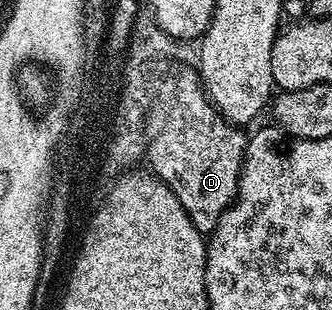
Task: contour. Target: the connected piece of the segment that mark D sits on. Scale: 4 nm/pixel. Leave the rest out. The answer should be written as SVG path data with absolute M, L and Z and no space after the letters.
M194 79L183 82L182 89L178 92L178 105L175 106L174 113L170 116L170 121L168 121L155 136L153 133L152 139L149 141L148 162L150 160L151 166L149 165L149 167L152 169L153 175L164 181L176 194L176 198L180 198L180 206L184 206L188 218L192 218L192 226L196 226L196 230L200 233L209 234L213 232L218 224L219 218L230 209L230 205L238 198L238 183L242 177L242 163L246 157L246 142L248 139L247 133L244 134L242 132L245 131L243 131L239 125L230 123L230 121L211 104L209 96L207 96L205 91L200 87L199 81Z

